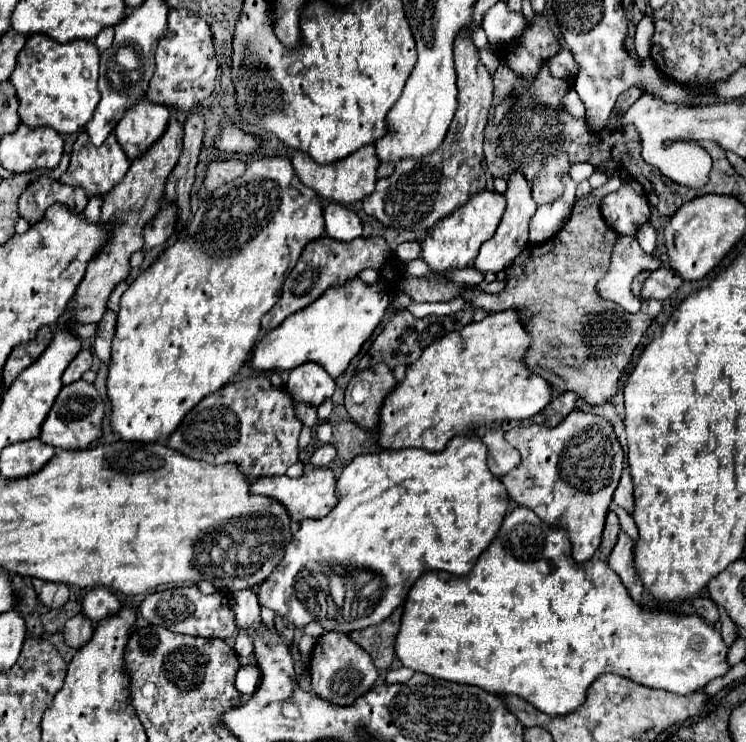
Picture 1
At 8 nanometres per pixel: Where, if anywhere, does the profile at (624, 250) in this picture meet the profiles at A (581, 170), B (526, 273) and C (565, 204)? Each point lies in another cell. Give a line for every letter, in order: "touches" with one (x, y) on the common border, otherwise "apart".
A: apart
B: touches (606, 297)
C: apart

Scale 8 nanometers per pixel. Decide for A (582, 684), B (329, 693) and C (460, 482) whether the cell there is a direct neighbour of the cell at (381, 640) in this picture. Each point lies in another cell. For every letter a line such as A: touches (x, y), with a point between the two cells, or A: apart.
A: touches (396, 635)
B: touches (363, 650)
C: touches (374, 624)

